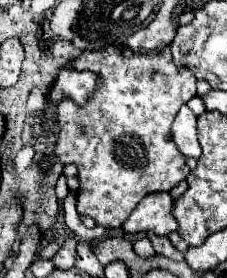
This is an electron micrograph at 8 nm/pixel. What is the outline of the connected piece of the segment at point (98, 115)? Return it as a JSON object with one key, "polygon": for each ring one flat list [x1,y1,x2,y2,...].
{"polygon":[[106,46,96,52,82,52,78,58,70,60,70,64,76,70,98,74,98,88,82,106,68,98,58,102,56,116,60,130,56,156,62,164,78,166,78,212,94,218,98,226,120,228,126,222,128,212,132,212,144,196,152,192,170,192,188,176,190,168,184,162,186,158,168,136,180,106,196,96,196,78,190,70,174,66,168,46,160,54,136,54,124,46]]}

